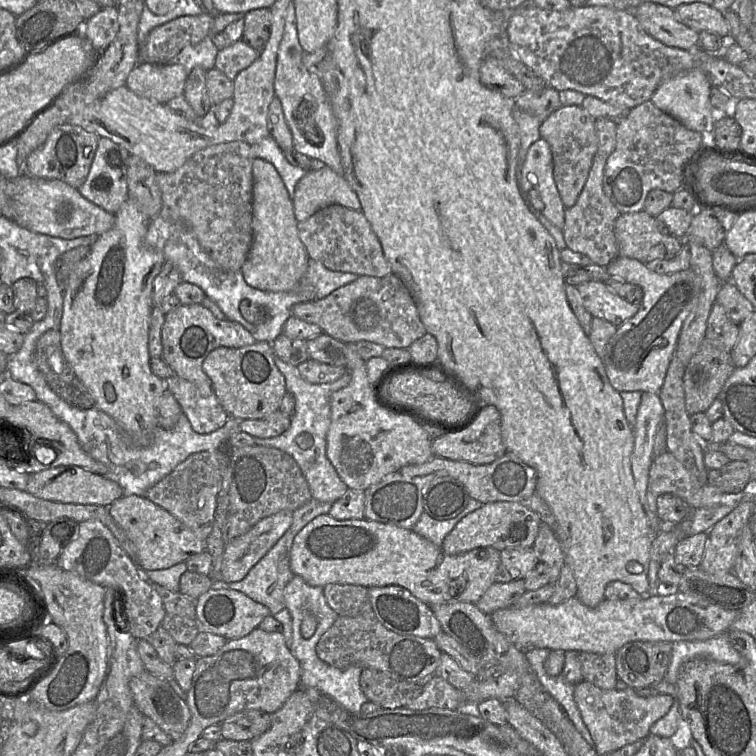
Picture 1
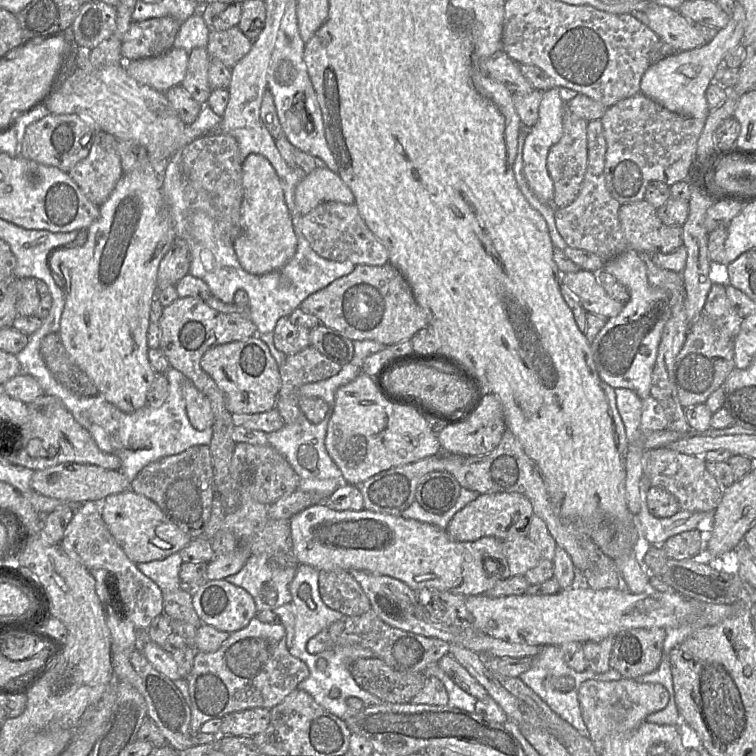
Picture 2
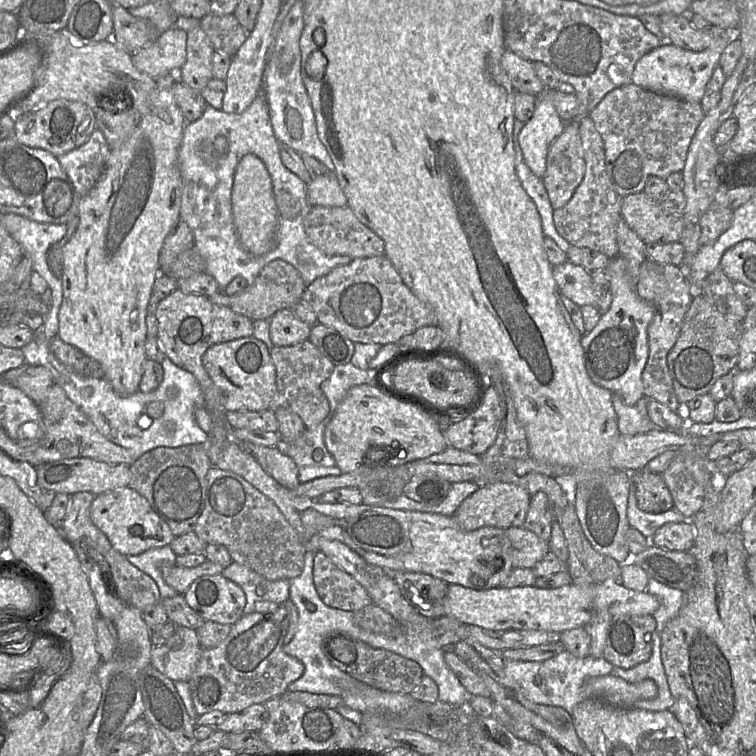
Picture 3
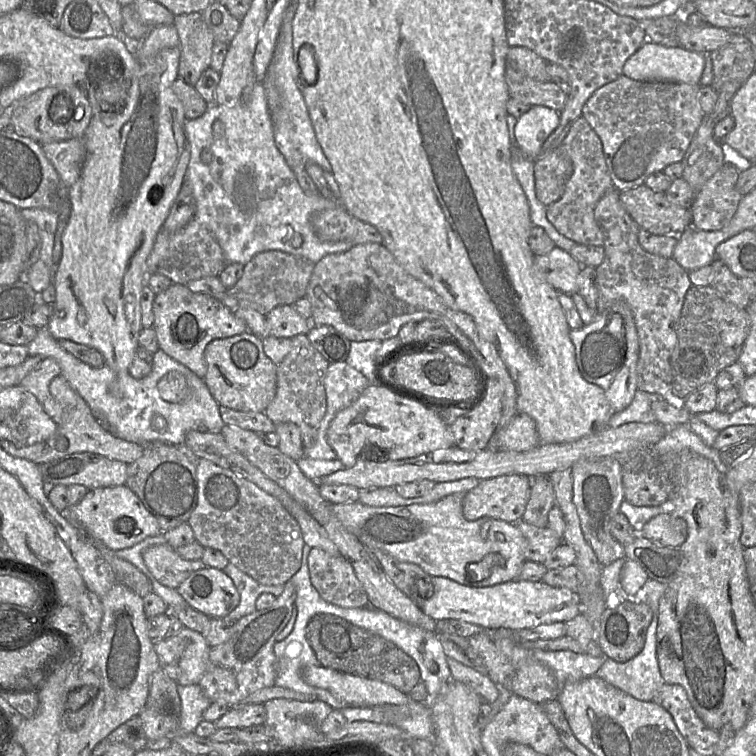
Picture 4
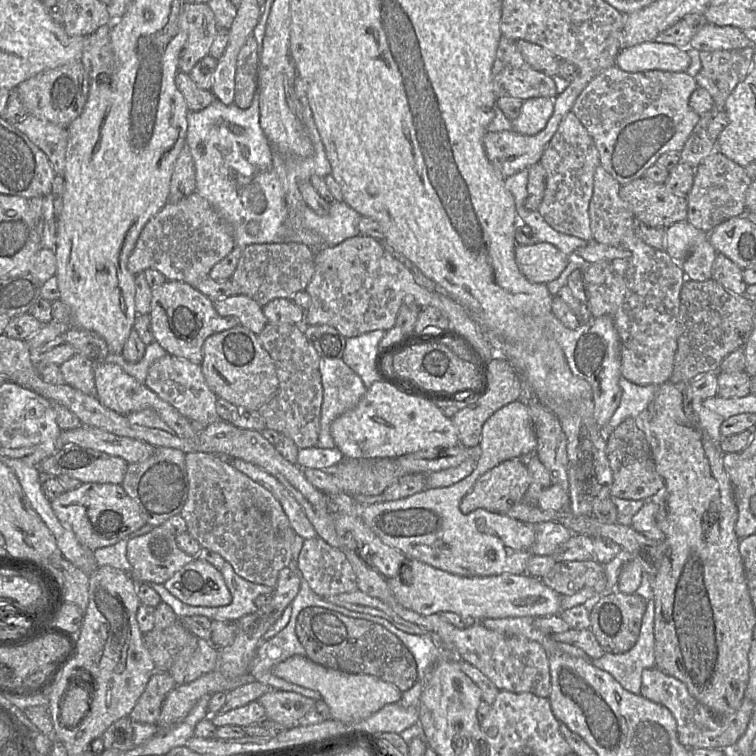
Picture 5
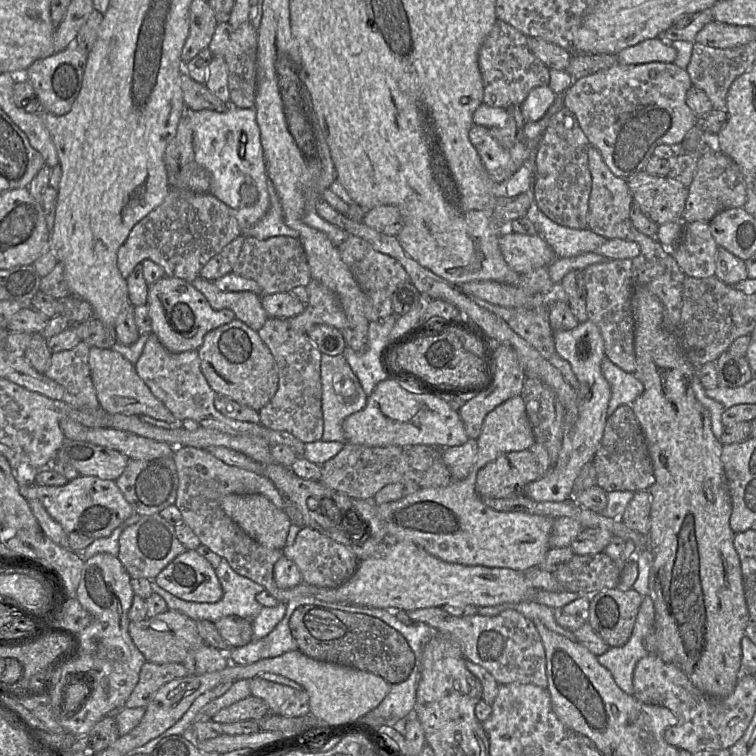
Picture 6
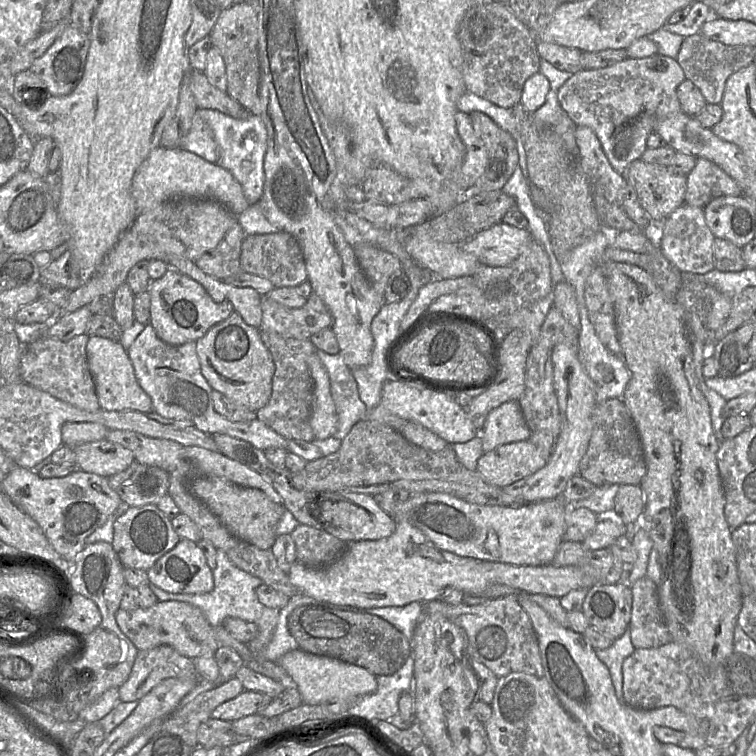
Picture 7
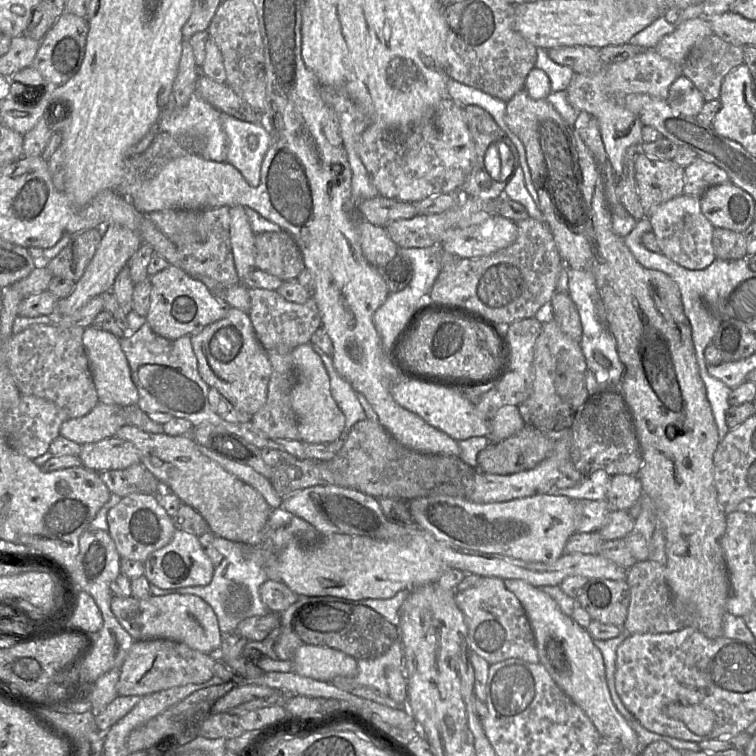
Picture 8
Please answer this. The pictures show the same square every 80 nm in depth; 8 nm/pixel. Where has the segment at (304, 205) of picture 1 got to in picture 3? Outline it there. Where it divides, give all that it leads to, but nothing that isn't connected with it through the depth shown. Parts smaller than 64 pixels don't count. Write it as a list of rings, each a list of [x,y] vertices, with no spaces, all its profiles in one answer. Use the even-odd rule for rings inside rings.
[[[326,172],[306,184],[309,203],[315,206],[347,206],[347,197],[333,172]]]

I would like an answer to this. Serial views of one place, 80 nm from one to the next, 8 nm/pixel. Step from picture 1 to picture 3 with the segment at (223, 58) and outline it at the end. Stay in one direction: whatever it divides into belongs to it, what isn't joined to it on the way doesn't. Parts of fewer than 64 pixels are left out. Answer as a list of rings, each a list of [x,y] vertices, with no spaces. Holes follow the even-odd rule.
[[[209,13],[201,19],[201,27],[209,38],[214,51],[233,57],[247,38],[247,32],[239,23],[234,14],[215,15]]]

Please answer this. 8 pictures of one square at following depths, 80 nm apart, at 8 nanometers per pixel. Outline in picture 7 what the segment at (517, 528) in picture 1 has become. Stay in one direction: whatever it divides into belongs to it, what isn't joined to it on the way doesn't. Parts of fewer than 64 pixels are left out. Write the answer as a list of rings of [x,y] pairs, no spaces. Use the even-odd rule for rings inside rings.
[[[525,440],[483,453],[478,459],[476,471],[489,484],[502,489],[536,473],[546,462],[532,442]]]

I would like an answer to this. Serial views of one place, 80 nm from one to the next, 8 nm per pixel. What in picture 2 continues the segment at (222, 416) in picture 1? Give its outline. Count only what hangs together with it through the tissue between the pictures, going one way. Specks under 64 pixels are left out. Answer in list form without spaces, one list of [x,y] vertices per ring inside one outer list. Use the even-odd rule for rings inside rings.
[[[191,381],[183,383],[182,393],[192,426],[200,431],[211,428],[214,422],[214,414],[209,399]]]

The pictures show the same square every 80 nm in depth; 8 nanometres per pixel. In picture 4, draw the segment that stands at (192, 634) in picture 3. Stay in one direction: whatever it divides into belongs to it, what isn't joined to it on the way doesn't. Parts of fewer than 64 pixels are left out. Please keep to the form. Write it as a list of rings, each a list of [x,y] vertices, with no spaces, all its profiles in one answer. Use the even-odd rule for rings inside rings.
[[[184,627],[181,634],[187,639],[187,645],[179,661],[179,674],[176,682],[182,686],[196,685],[206,671],[211,648],[204,634]]]

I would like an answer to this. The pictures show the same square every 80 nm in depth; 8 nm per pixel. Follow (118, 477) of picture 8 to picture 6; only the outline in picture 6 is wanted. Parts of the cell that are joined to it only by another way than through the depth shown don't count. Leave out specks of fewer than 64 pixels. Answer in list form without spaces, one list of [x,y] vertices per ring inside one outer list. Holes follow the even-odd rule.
[[[173,455],[154,460],[130,459],[124,472],[115,483],[136,515],[159,514],[166,507],[175,505],[177,497],[179,481]]]

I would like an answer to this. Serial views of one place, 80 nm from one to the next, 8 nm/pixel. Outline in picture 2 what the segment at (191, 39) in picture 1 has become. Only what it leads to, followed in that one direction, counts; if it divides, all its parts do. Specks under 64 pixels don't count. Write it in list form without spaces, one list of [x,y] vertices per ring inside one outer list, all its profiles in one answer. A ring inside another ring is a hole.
[[[164,17],[133,21],[123,37],[124,61],[157,57],[174,47],[181,22]]]

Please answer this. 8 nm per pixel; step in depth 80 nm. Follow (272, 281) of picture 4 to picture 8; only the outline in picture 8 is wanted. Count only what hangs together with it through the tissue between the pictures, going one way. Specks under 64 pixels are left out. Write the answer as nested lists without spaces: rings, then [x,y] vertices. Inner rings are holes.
[[[286,231],[255,234],[255,269],[284,281],[297,280],[305,269],[302,253]]]

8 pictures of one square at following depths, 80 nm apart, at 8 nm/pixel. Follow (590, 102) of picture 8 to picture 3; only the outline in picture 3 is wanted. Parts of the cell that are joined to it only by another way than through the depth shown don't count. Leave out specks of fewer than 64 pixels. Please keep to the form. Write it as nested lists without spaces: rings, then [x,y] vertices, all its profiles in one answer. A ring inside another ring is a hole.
[[[629,83],[607,93],[588,116],[603,139],[611,185],[623,198],[643,191],[650,176],[666,180],[671,173],[682,172],[690,143],[705,113],[700,103]]]

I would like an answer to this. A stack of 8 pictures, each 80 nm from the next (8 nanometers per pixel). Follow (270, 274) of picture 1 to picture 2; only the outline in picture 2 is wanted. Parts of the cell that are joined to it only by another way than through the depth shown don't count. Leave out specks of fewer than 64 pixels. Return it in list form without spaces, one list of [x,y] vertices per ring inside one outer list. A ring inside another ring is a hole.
[[[252,153],[243,159],[242,188],[241,231],[233,242],[238,261],[245,271],[254,275],[280,270],[294,256],[297,236],[279,177],[264,156]]]

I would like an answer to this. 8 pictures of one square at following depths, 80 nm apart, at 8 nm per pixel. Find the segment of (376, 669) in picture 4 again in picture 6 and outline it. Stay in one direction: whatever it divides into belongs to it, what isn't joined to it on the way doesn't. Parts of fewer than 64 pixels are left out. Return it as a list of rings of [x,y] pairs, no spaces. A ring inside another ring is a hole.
[[[309,604],[293,612],[289,627],[299,650],[306,656],[367,671],[390,684],[405,681],[415,665],[415,656],[405,638],[383,621],[364,613],[349,613],[321,604]]]

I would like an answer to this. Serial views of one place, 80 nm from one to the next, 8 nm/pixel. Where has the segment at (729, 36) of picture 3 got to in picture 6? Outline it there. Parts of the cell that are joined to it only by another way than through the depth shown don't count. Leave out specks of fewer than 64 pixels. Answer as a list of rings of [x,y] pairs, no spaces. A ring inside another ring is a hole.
[[[647,39],[616,55],[620,64],[639,65],[651,62],[674,63],[677,52],[668,42]]]

